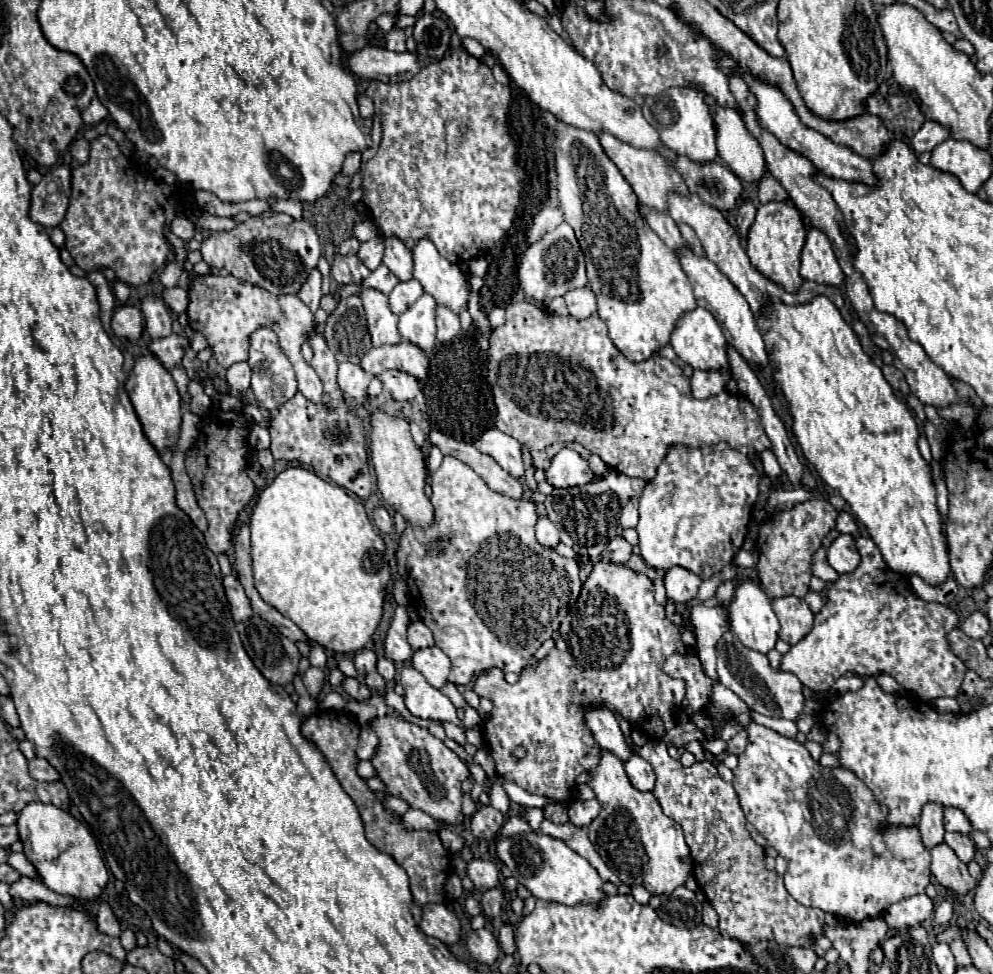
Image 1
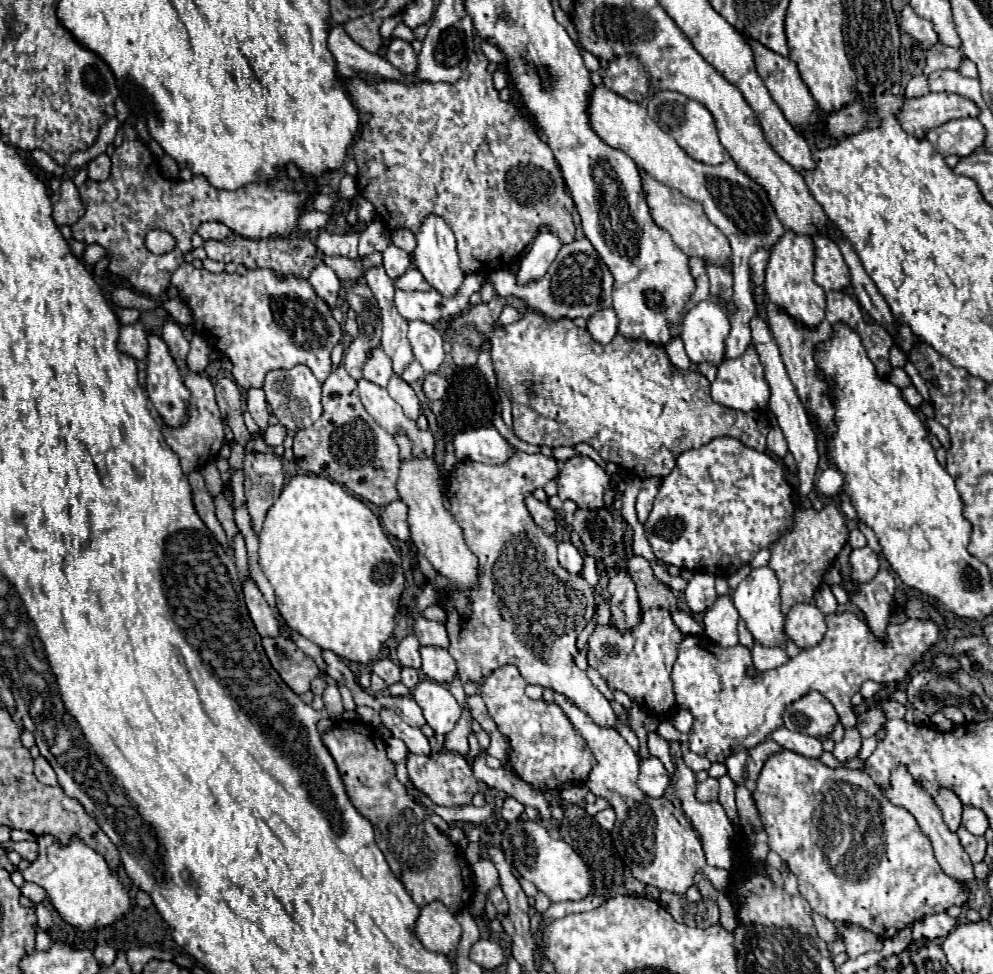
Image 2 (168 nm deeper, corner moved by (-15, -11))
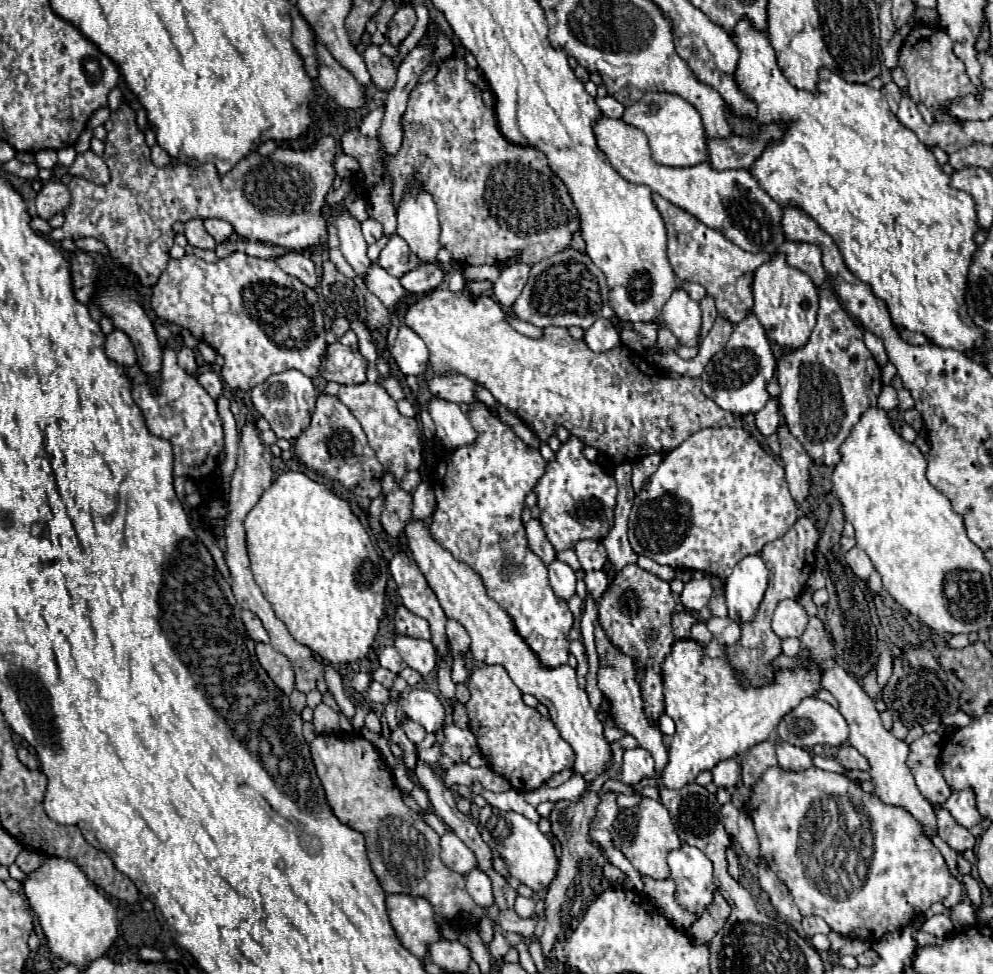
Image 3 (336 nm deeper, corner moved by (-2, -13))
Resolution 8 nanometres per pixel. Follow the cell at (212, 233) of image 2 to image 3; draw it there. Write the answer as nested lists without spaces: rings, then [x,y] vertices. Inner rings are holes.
[[[207,218],[207,220],[203,220],[203,224],[205,224],[205,230],[207,230],[217,242],[223,242],[223,240],[231,238],[233,232],[235,232],[229,222],[219,220],[219,218]]]

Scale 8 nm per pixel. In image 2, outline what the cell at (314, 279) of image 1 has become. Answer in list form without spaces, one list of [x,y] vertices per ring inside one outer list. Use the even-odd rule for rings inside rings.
[[[326,264],[316,266],[316,268],[312,270],[308,282],[312,284],[314,292],[316,292],[330,308],[336,306],[338,292],[340,292],[340,280],[338,280],[338,276],[334,274],[332,268],[328,268]]]

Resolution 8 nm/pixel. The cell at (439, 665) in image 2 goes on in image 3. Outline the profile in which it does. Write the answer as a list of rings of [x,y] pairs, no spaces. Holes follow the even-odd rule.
[[[395,634],[393,646],[401,654],[401,658],[407,662],[407,666],[417,670],[423,678],[427,678],[435,672],[439,654],[437,654],[435,646],[431,644],[431,640],[419,640],[419,638],[413,638],[413,636]]]

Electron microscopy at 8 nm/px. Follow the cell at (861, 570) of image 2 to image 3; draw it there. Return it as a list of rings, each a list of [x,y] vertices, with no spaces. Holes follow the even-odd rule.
[[[853,546],[853,548],[845,554],[845,560],[847,560],[847,564],[851,566],[851,570],[855,572],[855,576],[859,576],[861,580],[869,580],[871,572],[873,572],[873,564],[871,564],[869,556],[867,556],[863,550],[859,550],[857,546]]]

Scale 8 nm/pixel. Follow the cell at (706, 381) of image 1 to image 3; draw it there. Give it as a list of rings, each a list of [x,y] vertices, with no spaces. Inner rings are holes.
[[[749,314],[743,322],[735,326],[725,348],[711,358],[705,372],[701,374],[703,394],[711,398],[717,406],[721,406],[723,410],[729,410],[741,416],[755,414],[769,400],[767,380],[775,376],[775,366],[777,366],[777,358],[765,336],[763,326],[759,324],[755,314]]]

